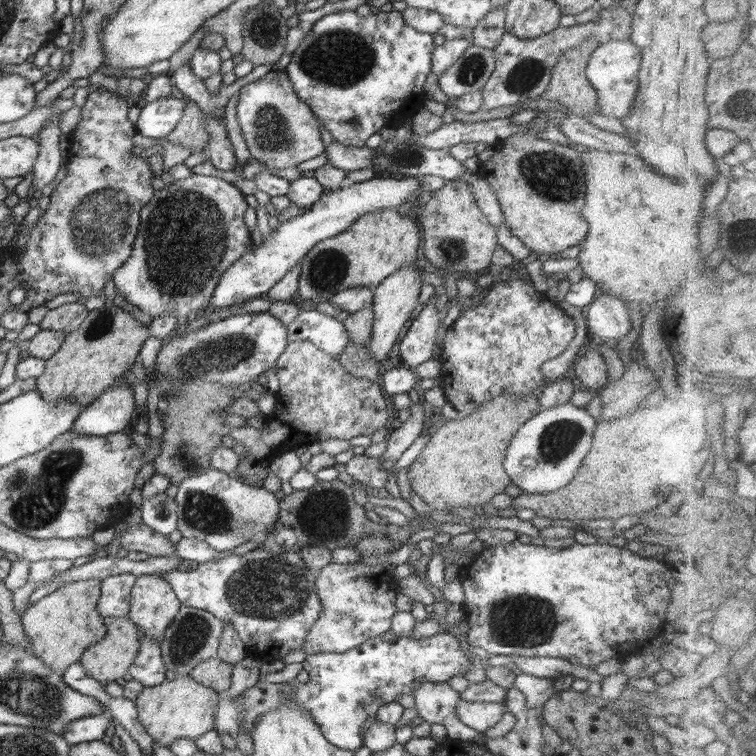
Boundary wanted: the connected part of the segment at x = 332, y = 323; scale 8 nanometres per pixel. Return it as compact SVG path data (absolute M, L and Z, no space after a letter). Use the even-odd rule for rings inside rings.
M302 310L287 328L288 343L304 340L326 354L340 358L349 336L342 319L327 316L316 310Z

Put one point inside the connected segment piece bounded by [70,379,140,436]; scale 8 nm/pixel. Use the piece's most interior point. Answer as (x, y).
(112, 411)

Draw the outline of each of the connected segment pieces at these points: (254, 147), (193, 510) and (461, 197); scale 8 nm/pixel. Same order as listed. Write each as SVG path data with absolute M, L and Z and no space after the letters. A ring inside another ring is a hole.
M272 70L263 78L246 84L240 90L236 115L251 156L270 169L296 167L325 151L319 122L310 106L299 100L285 71Z
M212 466L182 479L177 487L174 500L177 504L177 530L182 533L182 538L201 540L220 553L252 541L254 535L262 531L268 535L280 514L280 502L274 493L263 486L242 483L236 476Z
M462 180L446 181L445 186L440 190L431 193L428 202L422 205L422 215L419 216L419 226L424 229L424 244L422 254L430 264L445 275L467 274L476 276L477 272L484 268L492 267L492 253L497 247L497 227L490 224L486 215L476 204L470 186Z

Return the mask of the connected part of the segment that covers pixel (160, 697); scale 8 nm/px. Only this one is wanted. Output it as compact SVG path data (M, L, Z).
M188 674L176 675L173 680L166 679L156 686L144 687L134 704L138 709L138 721L146 727L146 732L155 742L168 746L176 739L195 740L214 730L216 708L221 698L218 691L198 683Z

